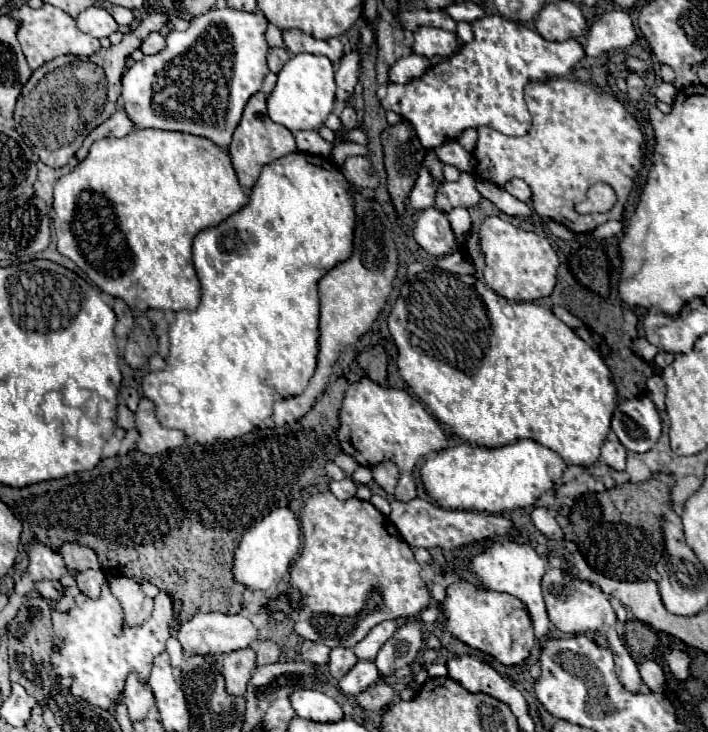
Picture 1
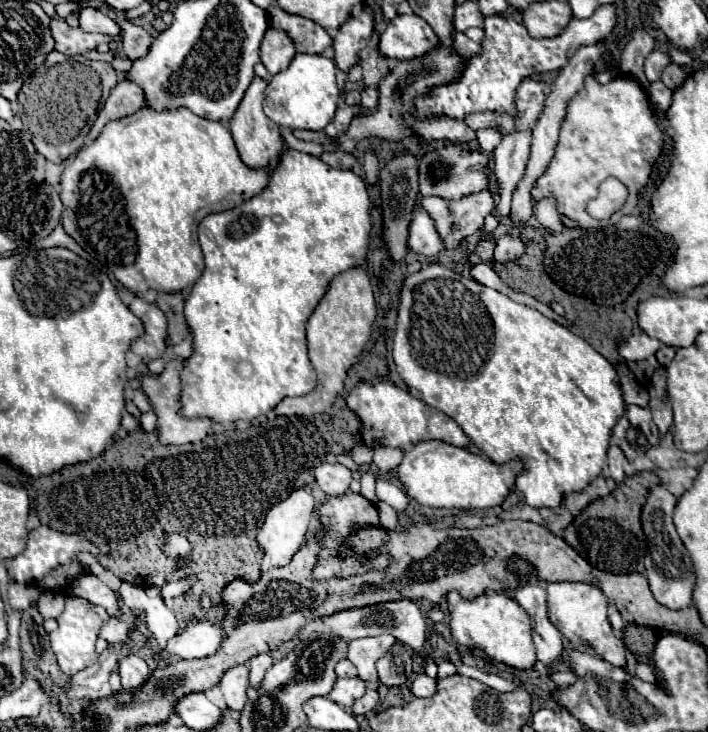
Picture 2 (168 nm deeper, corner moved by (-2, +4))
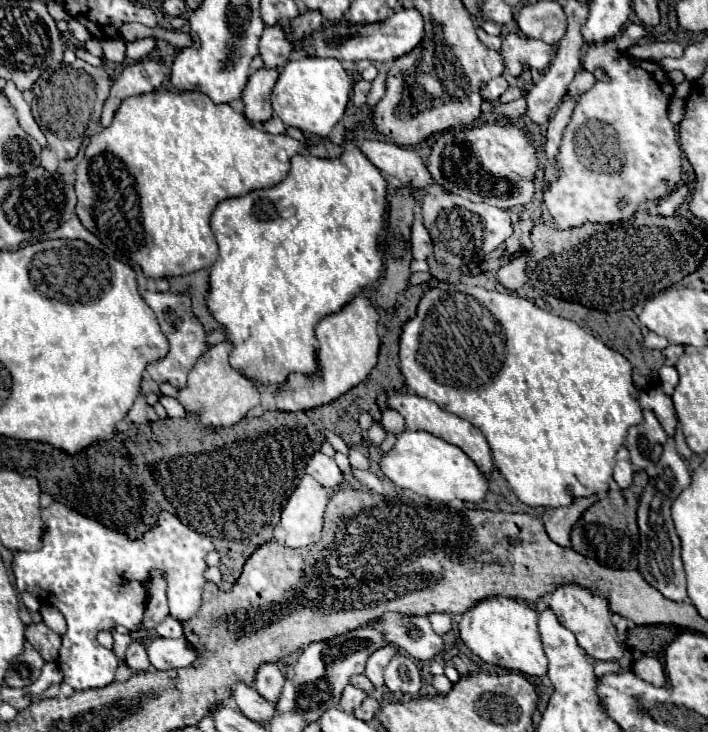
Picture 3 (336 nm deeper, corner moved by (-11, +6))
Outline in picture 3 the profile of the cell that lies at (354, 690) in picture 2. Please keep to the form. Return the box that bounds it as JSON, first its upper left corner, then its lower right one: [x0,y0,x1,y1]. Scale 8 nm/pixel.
[340,684,366,714]

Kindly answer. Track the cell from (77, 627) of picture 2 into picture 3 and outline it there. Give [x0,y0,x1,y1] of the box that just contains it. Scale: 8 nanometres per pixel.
[12,502,214,690]

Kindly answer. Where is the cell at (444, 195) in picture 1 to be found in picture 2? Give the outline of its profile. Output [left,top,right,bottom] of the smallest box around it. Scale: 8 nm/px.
[421,190,495,248]

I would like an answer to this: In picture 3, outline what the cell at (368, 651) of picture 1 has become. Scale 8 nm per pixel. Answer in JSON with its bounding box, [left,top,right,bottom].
[366,644,396,688]

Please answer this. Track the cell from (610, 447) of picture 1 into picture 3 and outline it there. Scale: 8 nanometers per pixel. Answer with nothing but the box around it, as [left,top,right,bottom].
[614,446,634,488]

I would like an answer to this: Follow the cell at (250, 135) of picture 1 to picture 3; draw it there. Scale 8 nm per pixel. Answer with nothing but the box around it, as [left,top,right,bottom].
[242,68,278,122]

